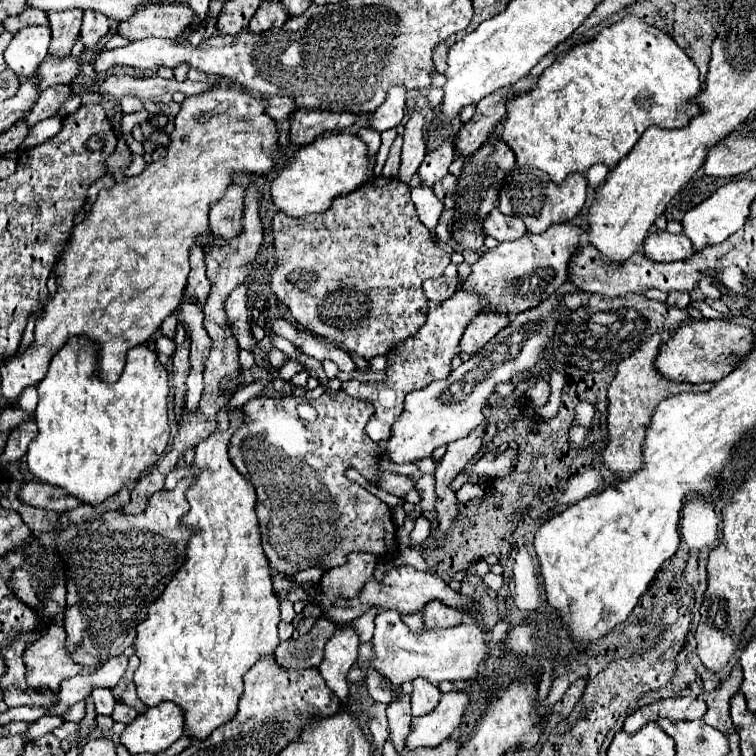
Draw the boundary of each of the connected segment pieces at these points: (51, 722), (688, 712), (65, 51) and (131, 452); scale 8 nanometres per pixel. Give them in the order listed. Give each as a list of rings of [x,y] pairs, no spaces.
[[[40,717],[38,721],[34,721],[32,725],[30,725],[30,729],[26,731],[26,737],[32,741],[32,739],[38,739],[38,737],[42,737],[42,735],[46,735],[46,733],[52,733],[56,727],[60,727],[64,723],[64,719],[62,717]]]
[[[668,697],[632,713],[624,721],[624,731],[632,735],[640,731],[646,723],[654,723],[662,717],[672,721],[694,721],[694,719],[702,719],[704,713],[706,713],[704,701],[698,701],[694,697]]]
[[[66,9],[66,11],[48,11],[50,29],[52,29],[52,43],[50,55],[68,57],[74,45],[74,39],[80,33],[82,23],[82,9]]]
[[[74,335],[52,357],[46,377],[38,383],[36,425],[38,437],[30,443],[26,453],[28,469],[40,481],[62,487],[66,493],[82,499],[84,503],[98,505],[122,487],[140,479],[140,475],[158,463],[168,445],[168,371],[160,363],[156,351],[140,345],[138,351],[128,351],[124,371],[116,383],[104,383],[98,375],[98,347],[96,341],[84,335]]]

